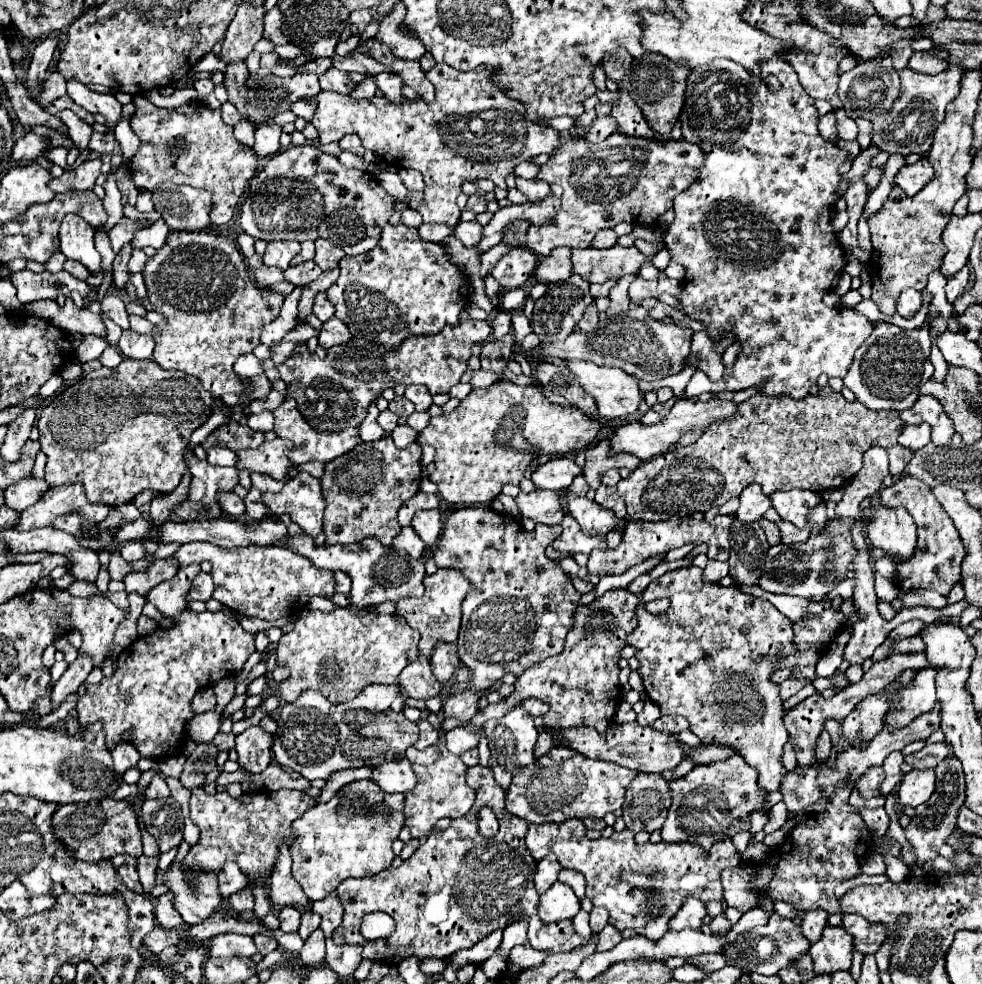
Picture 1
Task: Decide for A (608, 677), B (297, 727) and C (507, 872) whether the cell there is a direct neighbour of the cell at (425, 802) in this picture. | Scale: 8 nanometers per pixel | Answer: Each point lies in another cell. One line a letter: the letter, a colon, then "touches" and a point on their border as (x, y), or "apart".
A: touches (447, 747)
B: touches (407, 749)
C: touches (471, 789)

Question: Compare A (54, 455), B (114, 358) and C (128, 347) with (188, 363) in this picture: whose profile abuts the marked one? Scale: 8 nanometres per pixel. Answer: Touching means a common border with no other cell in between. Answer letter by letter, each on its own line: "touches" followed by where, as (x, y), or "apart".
A: touches (187, 375)
B: apart
C: touches (154, 346)

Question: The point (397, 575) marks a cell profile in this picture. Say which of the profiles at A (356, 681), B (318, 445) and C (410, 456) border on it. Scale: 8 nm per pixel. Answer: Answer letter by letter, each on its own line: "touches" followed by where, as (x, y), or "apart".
A: touches (356, 607)
B: apart
C: touches (360, 541)

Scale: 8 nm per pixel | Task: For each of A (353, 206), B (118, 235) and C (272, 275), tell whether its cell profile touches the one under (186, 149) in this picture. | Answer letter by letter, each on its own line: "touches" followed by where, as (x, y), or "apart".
A: touches (246, 187)
B: apart
C: apart

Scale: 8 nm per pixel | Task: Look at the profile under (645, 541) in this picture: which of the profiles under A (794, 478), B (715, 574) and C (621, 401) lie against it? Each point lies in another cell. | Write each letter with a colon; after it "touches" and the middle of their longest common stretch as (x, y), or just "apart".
A: touches (658, 520)
B: touches (718, 559)
C: apart

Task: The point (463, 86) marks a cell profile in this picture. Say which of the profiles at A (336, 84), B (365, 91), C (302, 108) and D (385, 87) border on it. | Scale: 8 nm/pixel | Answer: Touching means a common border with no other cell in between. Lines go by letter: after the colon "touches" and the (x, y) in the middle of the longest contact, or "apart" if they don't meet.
A: touches (335, 91)
B: touches (362, 99)
C: touches (313, 110)
D: touches (389, 100)

